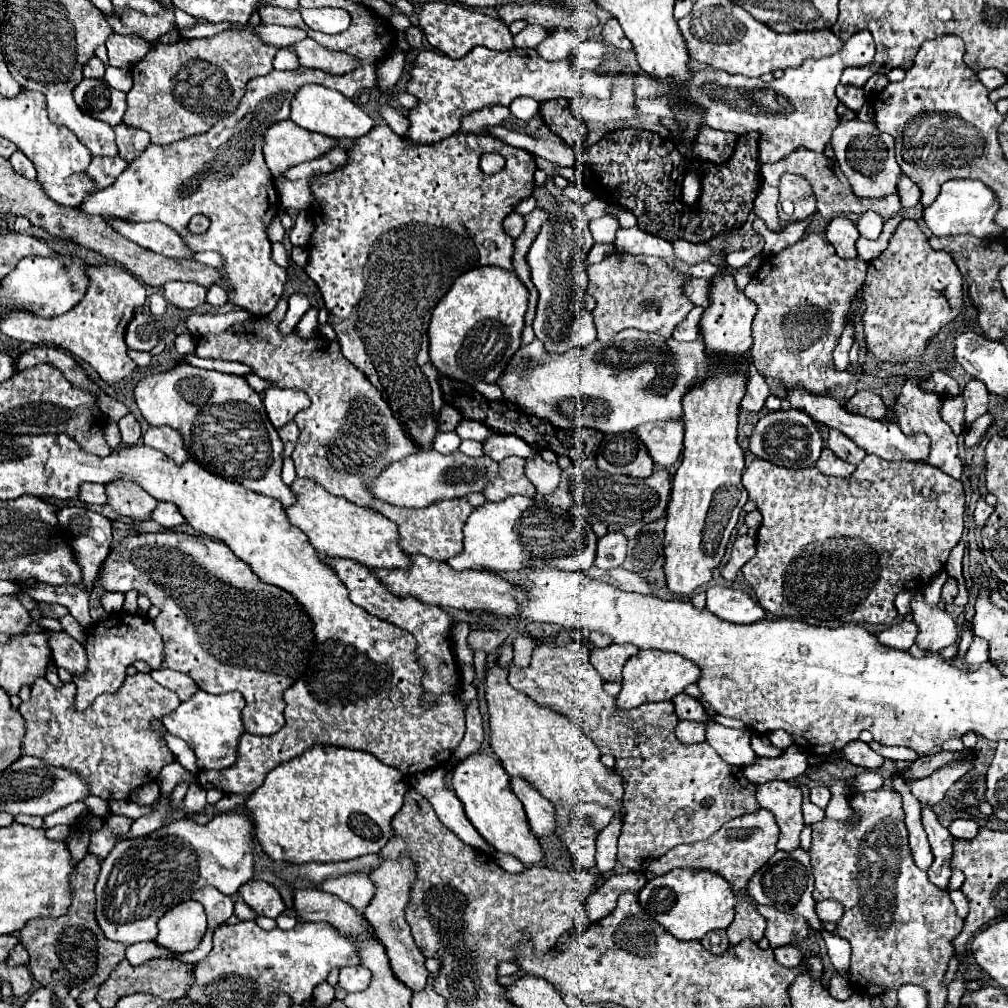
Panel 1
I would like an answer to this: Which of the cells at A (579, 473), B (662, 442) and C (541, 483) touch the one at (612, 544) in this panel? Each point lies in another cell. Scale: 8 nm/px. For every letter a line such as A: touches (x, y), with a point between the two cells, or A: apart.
A: touches (615, 531)
B: apart
C: apart

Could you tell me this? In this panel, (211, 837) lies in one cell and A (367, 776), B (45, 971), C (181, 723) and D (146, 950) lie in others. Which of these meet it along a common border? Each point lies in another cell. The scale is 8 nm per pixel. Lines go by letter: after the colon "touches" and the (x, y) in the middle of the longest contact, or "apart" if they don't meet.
A: touches (253, 820)
B: touches (94, 913)
C: apart
D: touches (140, 941)

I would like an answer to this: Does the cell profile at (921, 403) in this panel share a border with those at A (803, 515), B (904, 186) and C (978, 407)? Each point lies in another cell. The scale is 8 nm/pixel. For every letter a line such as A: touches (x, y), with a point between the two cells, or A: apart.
A: touches (942, 471)
B: apart
C: apart

